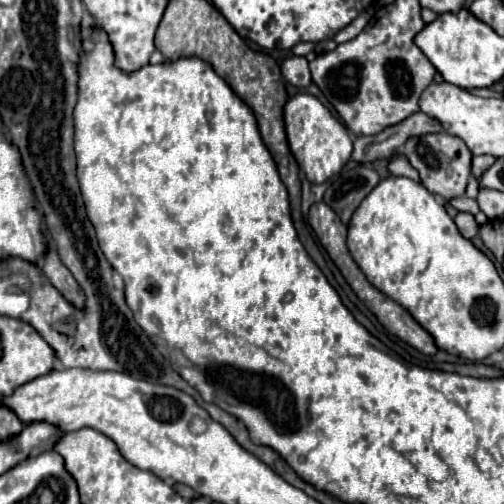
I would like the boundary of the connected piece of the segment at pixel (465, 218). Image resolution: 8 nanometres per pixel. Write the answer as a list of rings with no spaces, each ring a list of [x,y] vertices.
[[[458,213],[454,221],[456,221],[456,227],[458,227],[462,237],[466,237],[466,239],[474,239],[476,237],[478,225],[476,225],[476,221],[474,221],[474,217],[470,213]]]

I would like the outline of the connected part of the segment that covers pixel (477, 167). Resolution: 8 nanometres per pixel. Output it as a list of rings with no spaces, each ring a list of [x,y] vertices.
[[[474,155],[472,157],[472,175],[480,177],[494,161],[496,161],[496,157],[492,157],[492,155]]]

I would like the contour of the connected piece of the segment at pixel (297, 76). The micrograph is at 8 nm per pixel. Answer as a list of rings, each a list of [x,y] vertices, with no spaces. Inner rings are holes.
[[[288,57],[282,63],[282,75],[288,83],[292,83],[294,87],[308,87],[310,85],[310,69],[308,69],[308,61],[304,57]]]

